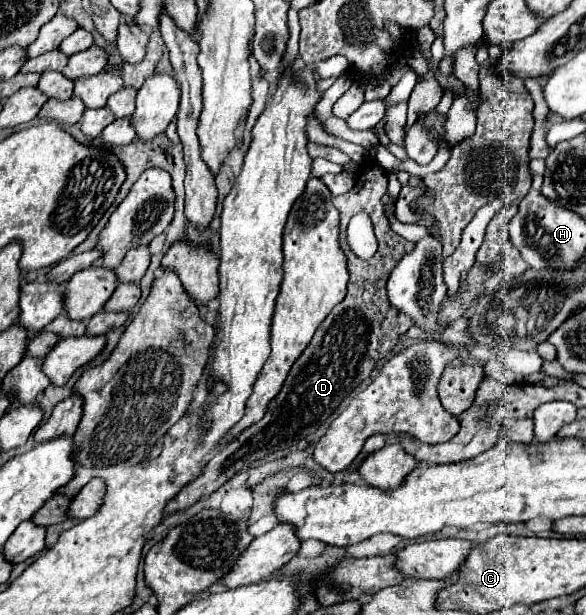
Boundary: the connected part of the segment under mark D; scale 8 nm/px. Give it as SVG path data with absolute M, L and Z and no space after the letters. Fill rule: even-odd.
M367 160L367 164L363 162L357 172L355 186L347 194L333 198L333 204L341 214L341 234L343 234L341 246L343 250L349 250L347 260L349 260L351 278L345 300L331 310L325 322L321 322L313 340L293 364L281 392L269 402L265 416L259 422L245 428L231 442L227 442L225 448L219 448L219 452L205 466L203 474L193 482L189 482L181 490L181 494L177 494L175 500L167 506L167 514L187 508L195 504L201 496L215 492L231 476L235 476L239 470L247 468L255 460L261 460L283 448L291 448L301 438L317 432L317 428L337 410L343 398L371 376L375 362L381 360L385 354L389 354L391 348L397 344L397 338L413 326L411 318L407 318L403 312L393 310L387 297L386 284L391 270L407 252L415 248L415 244L393 234L383 208L385 192L387 192L387 170L379 162ZM361 210L367 210L371 214L371 220L375 224L375 236L379 240L377 254L367 262L357 258L345 240L349 218Z

